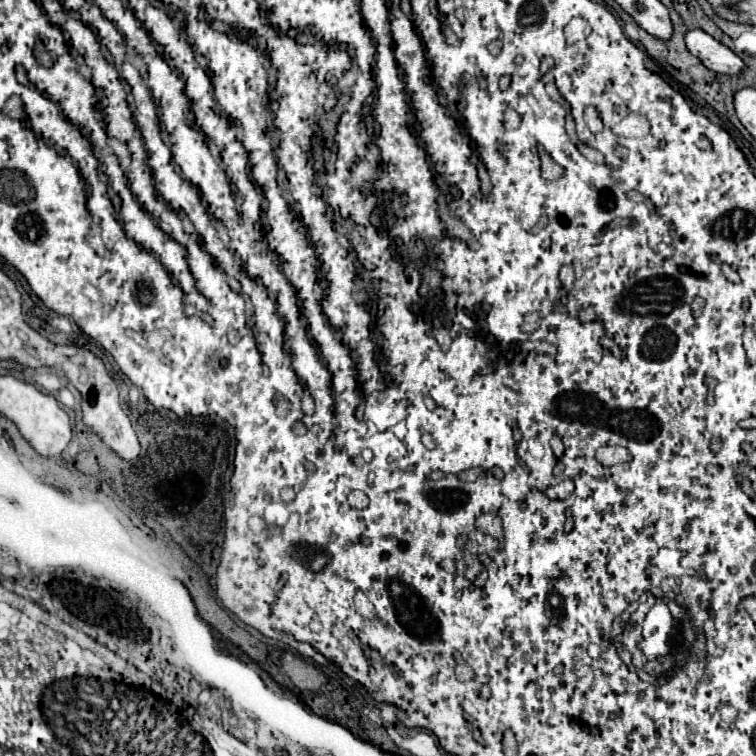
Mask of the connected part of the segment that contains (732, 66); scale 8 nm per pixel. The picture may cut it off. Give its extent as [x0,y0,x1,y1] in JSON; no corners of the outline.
[686,29,746,77]

